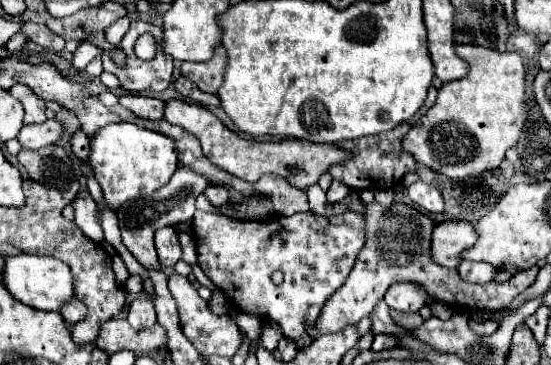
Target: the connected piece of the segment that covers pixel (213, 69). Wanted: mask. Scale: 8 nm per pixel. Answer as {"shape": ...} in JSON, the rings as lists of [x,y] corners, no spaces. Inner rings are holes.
{"shape":[[[221,45],[215,47],[215,53],[209,61],[205,63],[183,63],[181,65],[181,75],[191,79],[201,91],[215,95],[217,89],[223,83],[223,73],[225,73],[225,49]]]}

